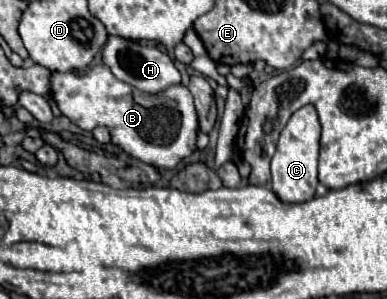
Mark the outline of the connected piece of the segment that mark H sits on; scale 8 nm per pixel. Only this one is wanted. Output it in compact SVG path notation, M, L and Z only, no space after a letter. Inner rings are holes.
M119 35L107 37L107 43L103 47L103 63L111 69L111 73L119 81L125 81L125 83L129 83L145 93L159 93L159 91L167 89L169 85L181 83L181 73L175 67L173 59L165 51L161 51L157 45L135 43L131 39L125 39Z

